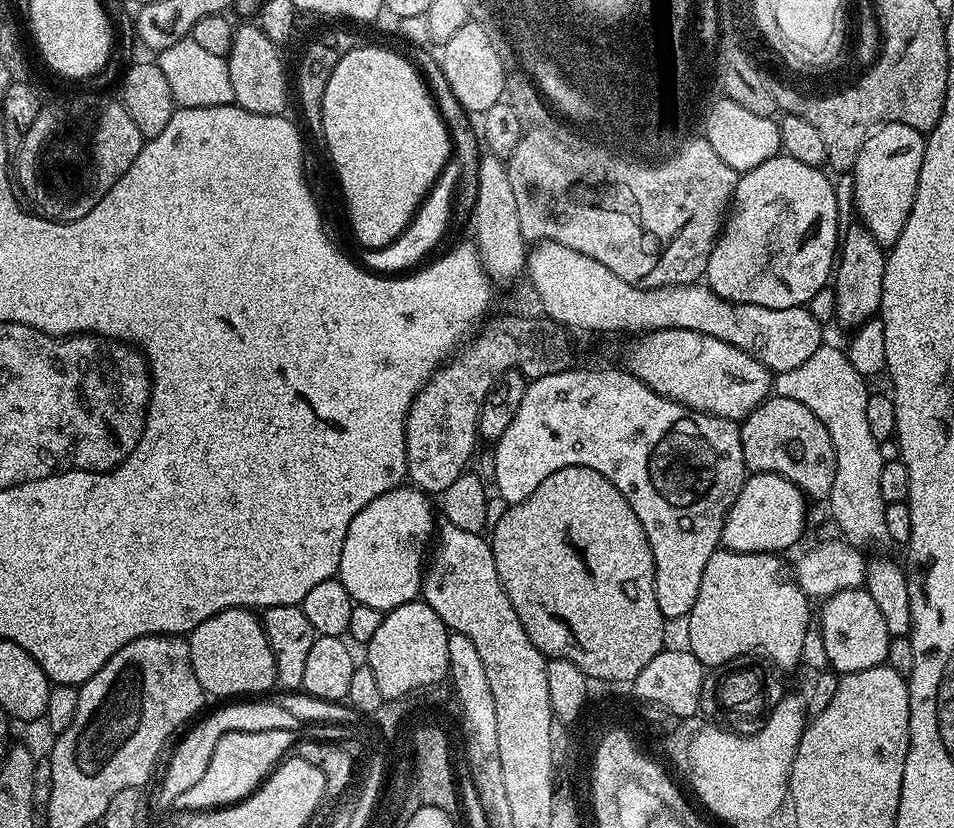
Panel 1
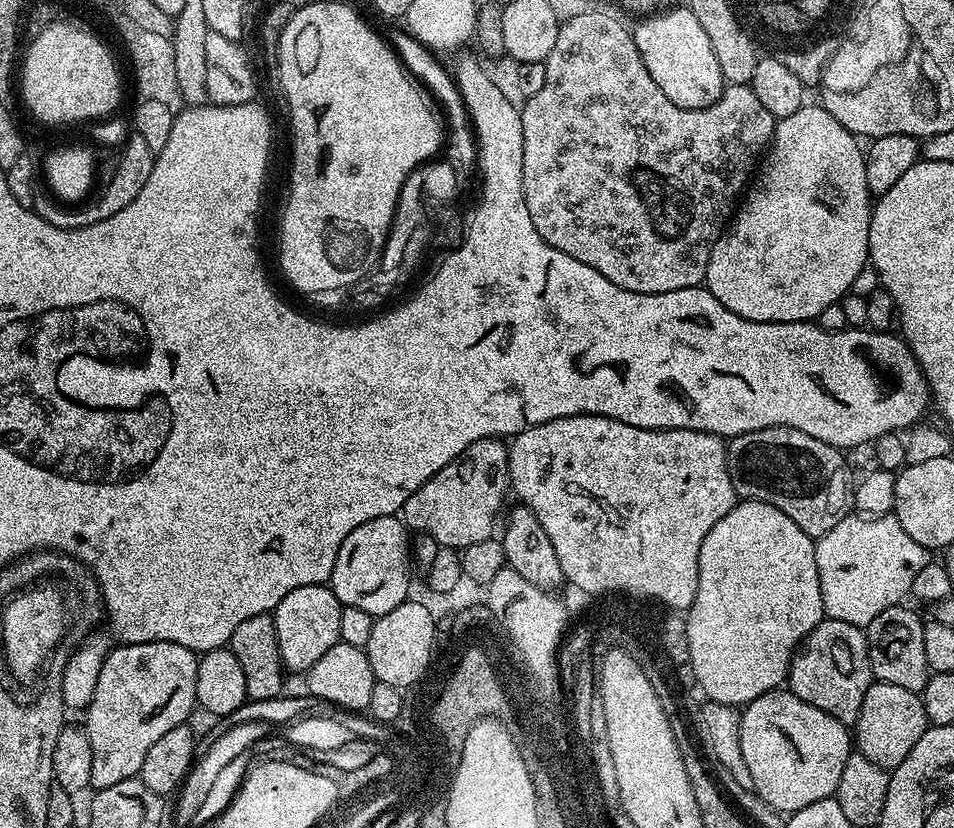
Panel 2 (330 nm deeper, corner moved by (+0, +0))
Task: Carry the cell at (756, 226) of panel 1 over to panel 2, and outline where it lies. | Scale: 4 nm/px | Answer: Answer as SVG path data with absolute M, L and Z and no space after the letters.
M816 102L805 103L804 107L794 110L794 114L777 120L776 129L772 131L771 141L763 157L764 165L762 160L754 179L747 185L730 223L712 248L708 269L704 275L708 291L714 294L714 298L718 298L718 302L722 302L722 306L726 306L726 310L754 322L778 322L779 324L803 320L812 322L820 317L828 306L839 304L845 295L851 293L854 278L858 278L858 270L862 270L862 266L869 263L868 239L874 203L874 197L866 186L865 149L862 144L860 148L860 144L861 141L857 137L846 131L823 106Z

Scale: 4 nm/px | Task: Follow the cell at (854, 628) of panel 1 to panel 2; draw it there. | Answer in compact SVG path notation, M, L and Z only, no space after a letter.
M905 606L887 608L866 626L868 633L868 653L872 675L879 683L902 686L906 690L920 694L923 693L930 675L926 662L922 630L924 620L916 612L911 612Z

